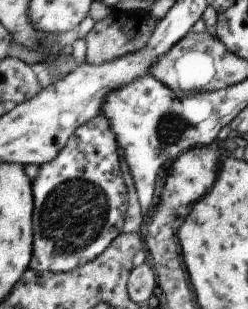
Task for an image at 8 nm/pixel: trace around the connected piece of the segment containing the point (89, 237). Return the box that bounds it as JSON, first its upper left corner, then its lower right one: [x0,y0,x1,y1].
[32,114,128,273]

